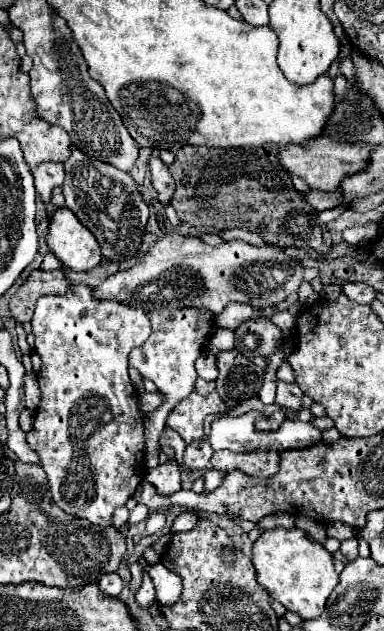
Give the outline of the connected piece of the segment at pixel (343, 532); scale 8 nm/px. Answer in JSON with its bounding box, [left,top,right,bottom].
[326,523,356,541]

